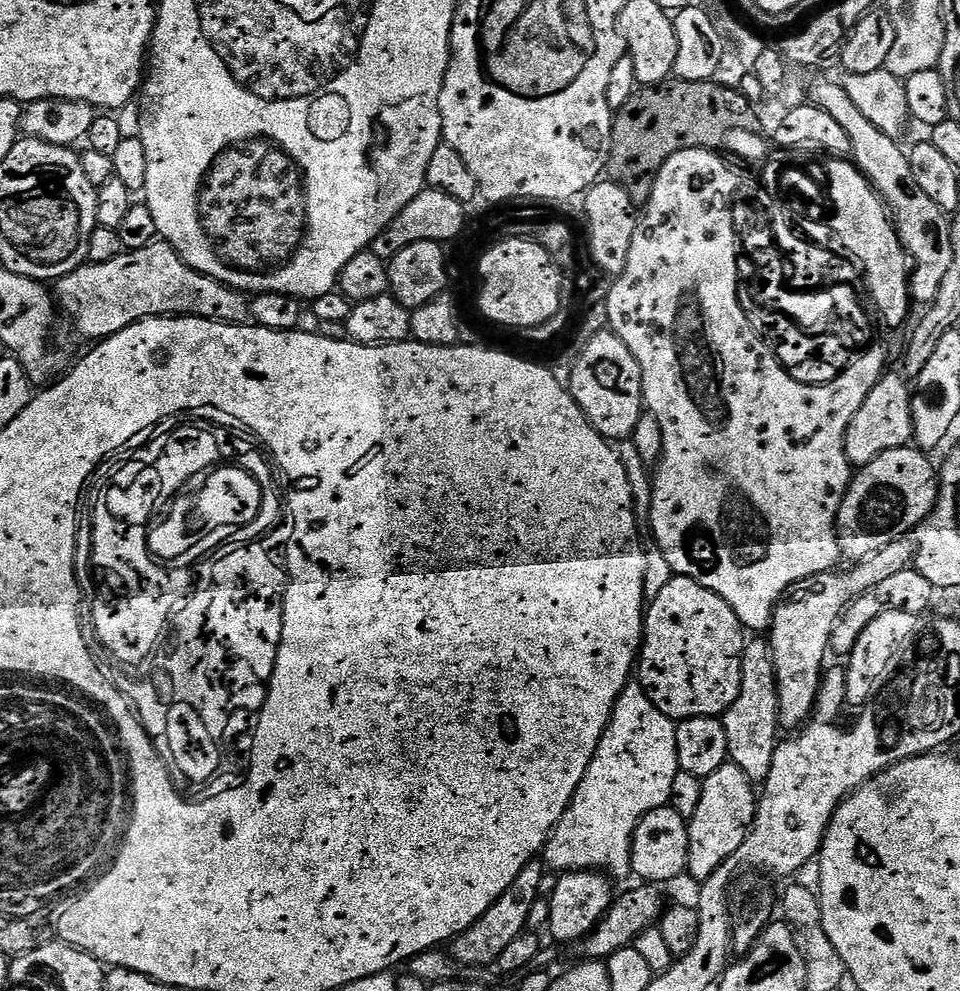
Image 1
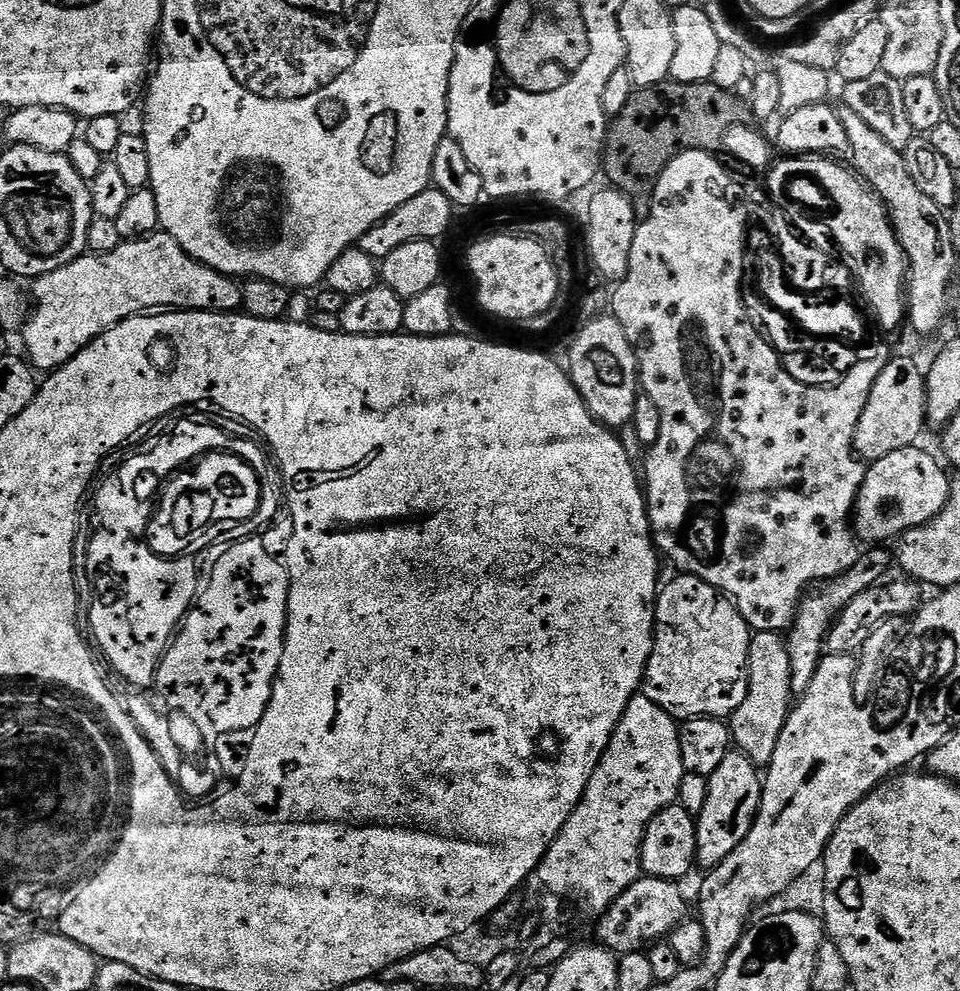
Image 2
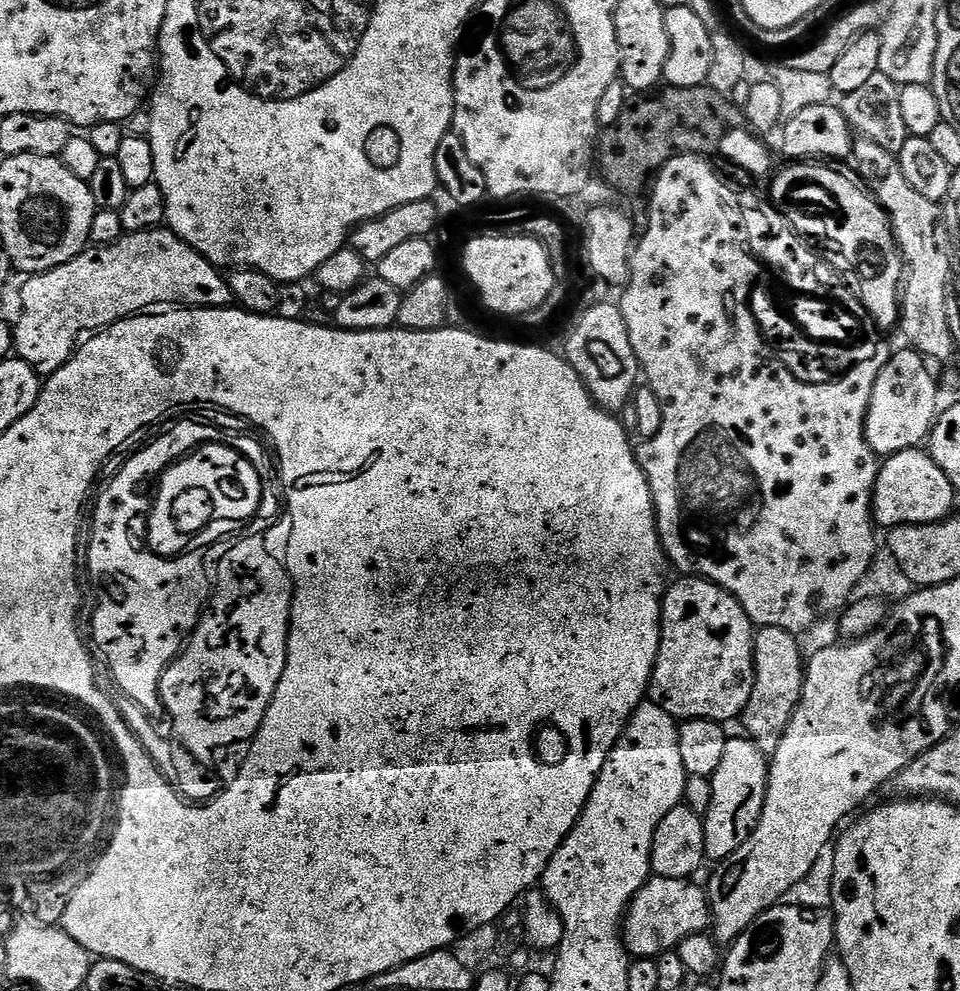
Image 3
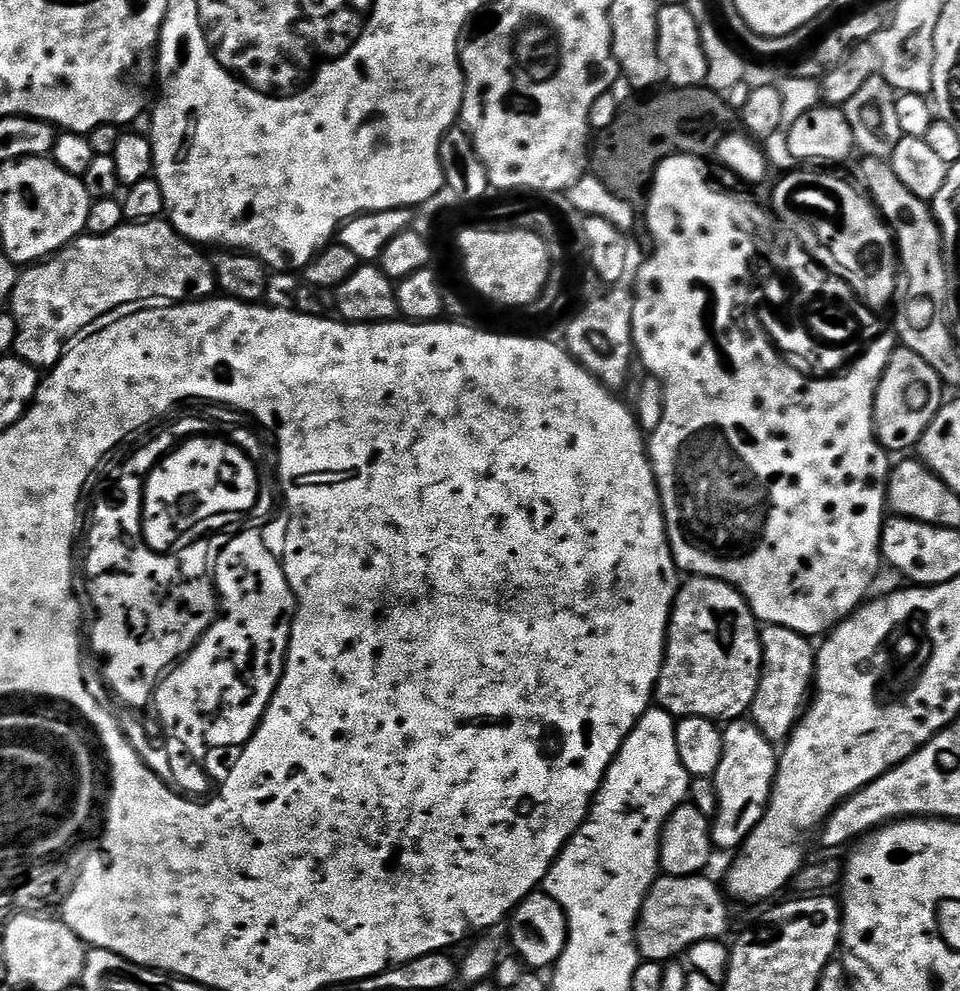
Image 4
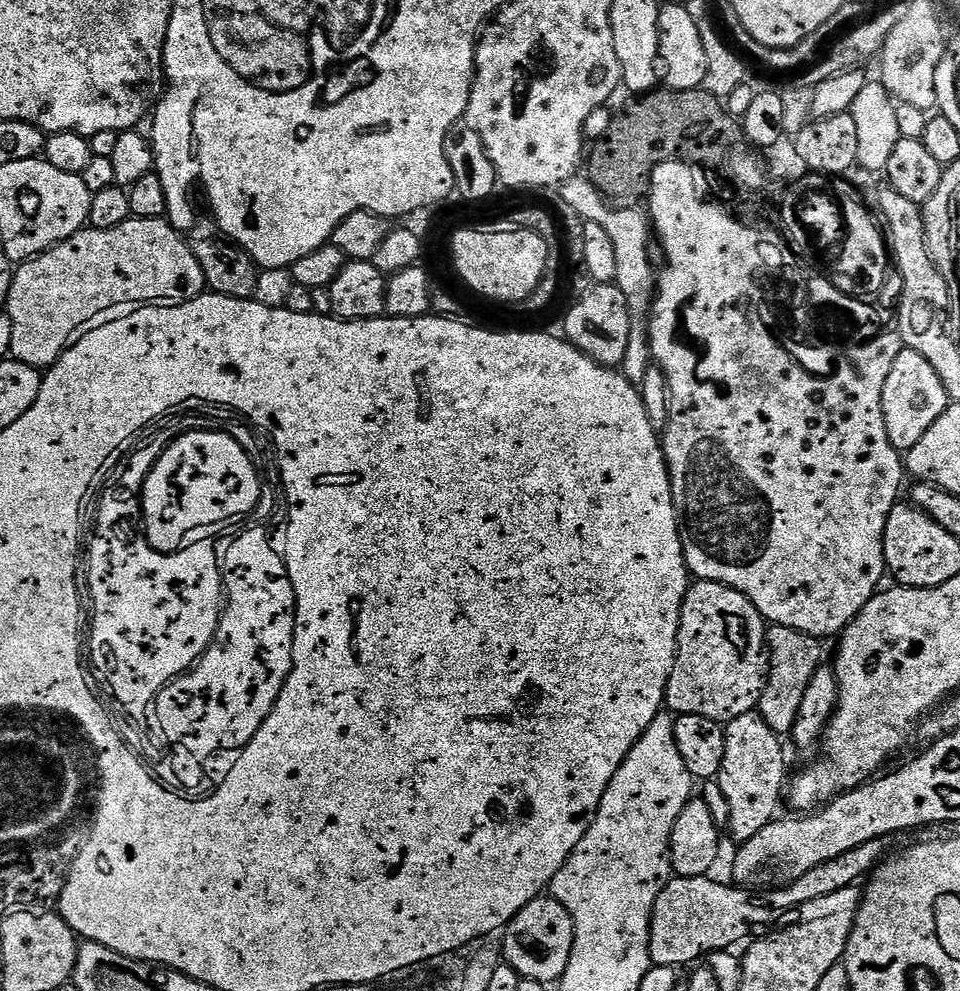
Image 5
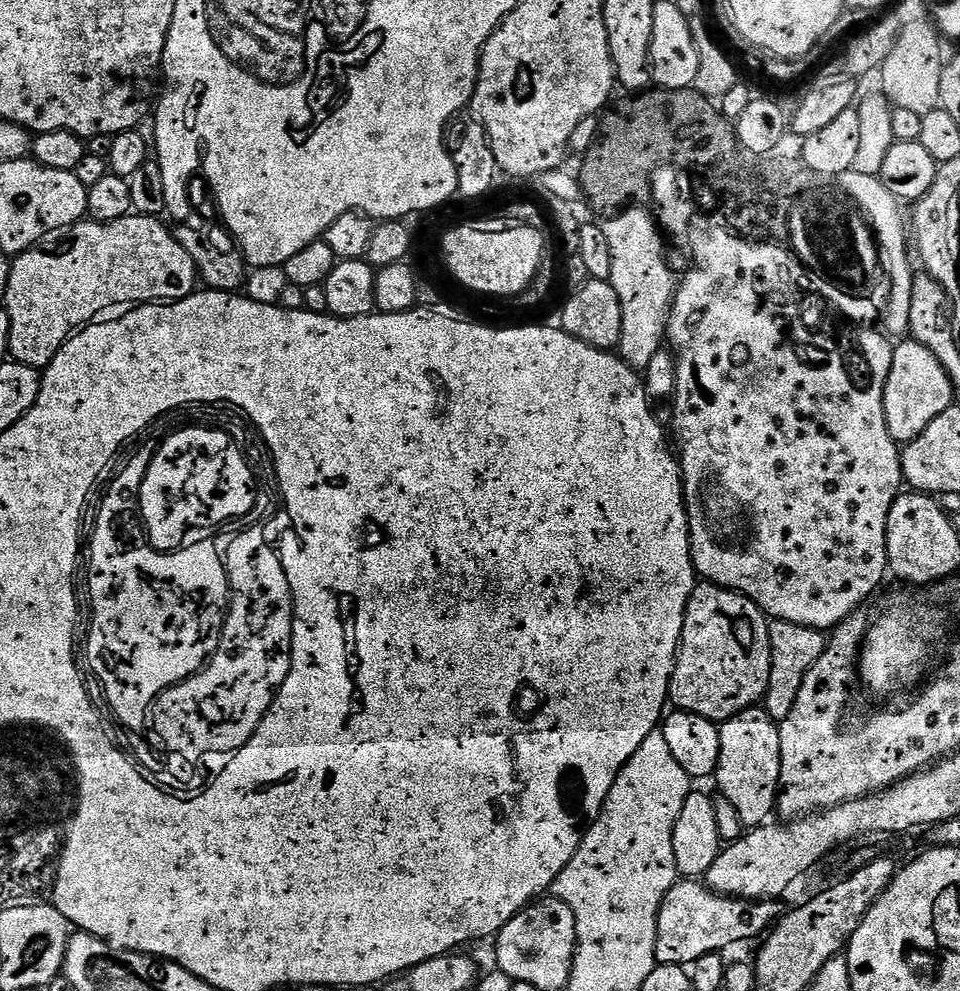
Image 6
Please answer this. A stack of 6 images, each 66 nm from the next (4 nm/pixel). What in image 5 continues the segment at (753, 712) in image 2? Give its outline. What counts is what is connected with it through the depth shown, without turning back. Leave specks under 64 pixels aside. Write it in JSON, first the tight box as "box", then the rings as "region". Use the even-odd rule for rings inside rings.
{"box":[758,624,822,734],"region":[[[774,624],[767,629],[768,682],[760,695],[758,711],[766,726],[770,726],[770,730],[777,734],[791,733],[796,725],[802,698],[806,698],[806,686],[810,686],[810,678],[814,678],[814,674],[822,666],[820,644],[817,637],[790,630],[790,626]]]}

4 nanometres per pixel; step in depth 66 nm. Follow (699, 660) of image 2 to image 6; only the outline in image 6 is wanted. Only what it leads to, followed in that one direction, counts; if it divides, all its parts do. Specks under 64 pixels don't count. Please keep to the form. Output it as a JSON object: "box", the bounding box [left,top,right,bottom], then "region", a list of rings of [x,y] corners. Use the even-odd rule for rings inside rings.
{"box":[668,582,772,722],"region":[[[707,582],[697,583],[684,615],[676,669],[668,687],[671,703],[681,712],[693,712],[707,720],[723,722],[763,701],[770,682],[772,647],[768,633],[769,617],[748,596]]]}

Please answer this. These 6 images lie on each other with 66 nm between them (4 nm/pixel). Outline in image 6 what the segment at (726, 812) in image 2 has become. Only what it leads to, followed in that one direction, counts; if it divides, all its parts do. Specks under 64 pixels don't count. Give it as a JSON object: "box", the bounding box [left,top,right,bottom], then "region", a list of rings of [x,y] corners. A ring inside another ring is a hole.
{"box":[714,706,780,830],"region":[[[753,706],[748,708],[745,712],[740,712],[736,716],[732,716],[729,720],[723,721],[719,725],[720,730],[720,761],[716,767],[716,775],[714,783],[717,784],[719,795],[730,798],[730,802],[734,805],[734,810],[738,810],[738,818],[742,818],[745,829],[751,830],[759,828],[762,824],[769,823],[771,812],[775,813],[778,808],[778,793],[780,791],[780,729],[777,721],[770,718],[770,714],[764,711],[763,707]]]}

